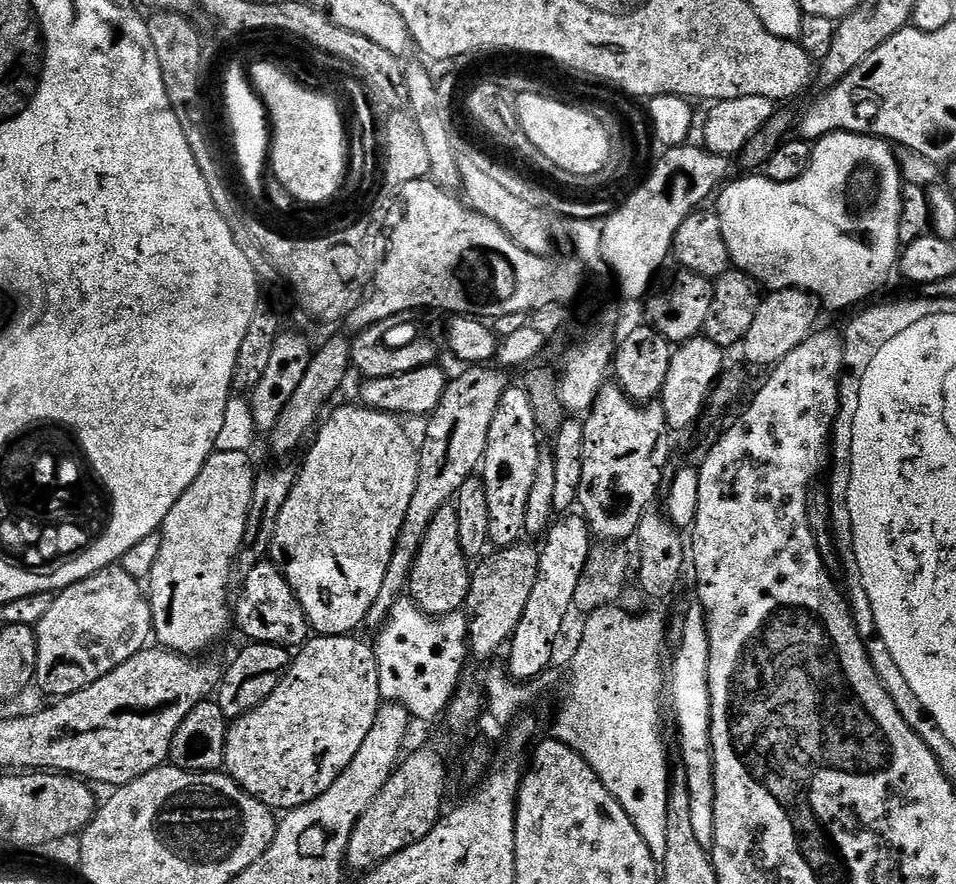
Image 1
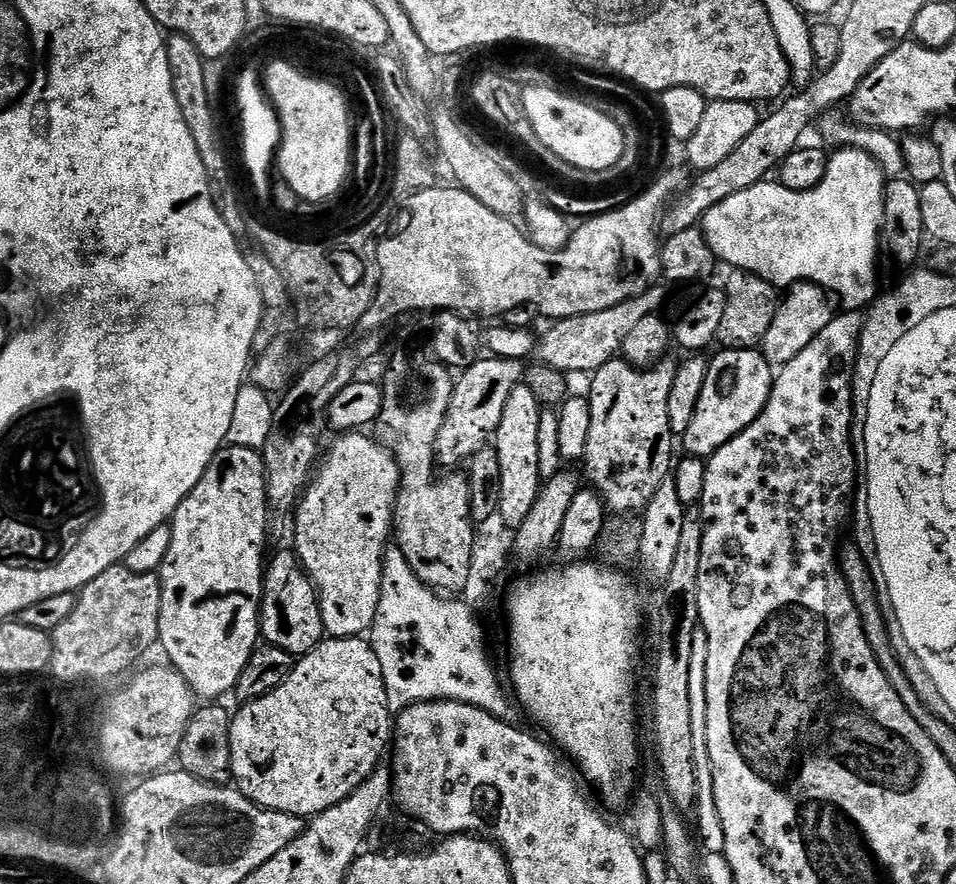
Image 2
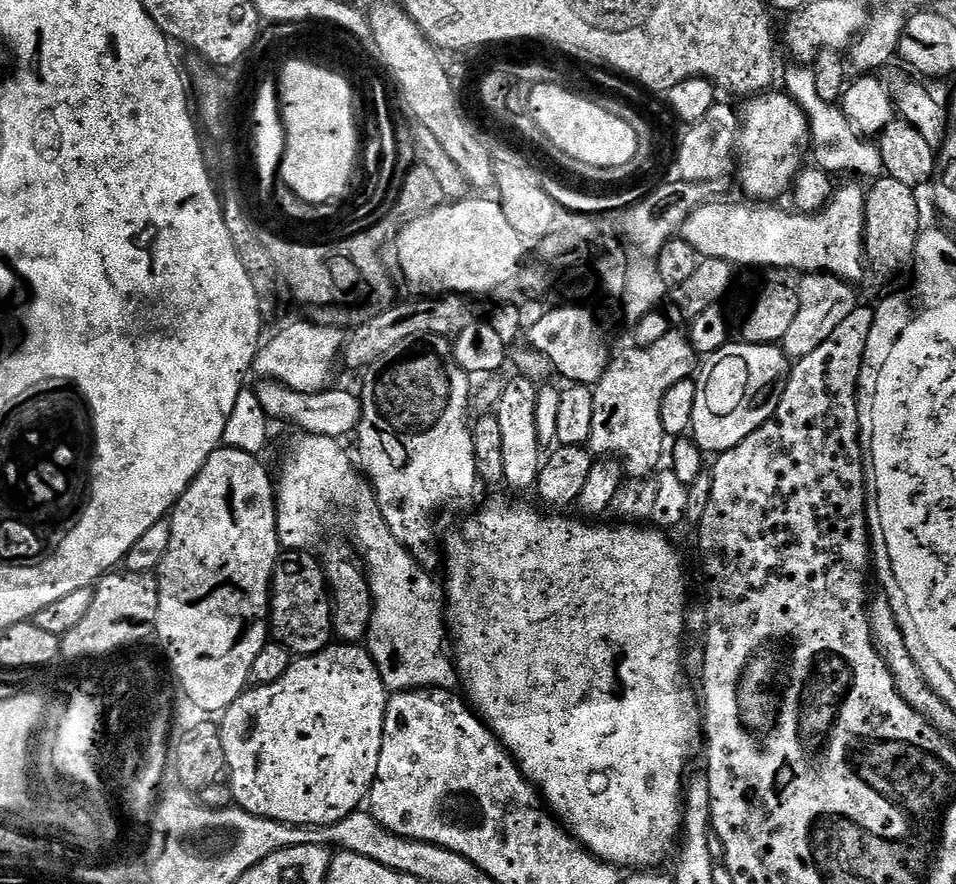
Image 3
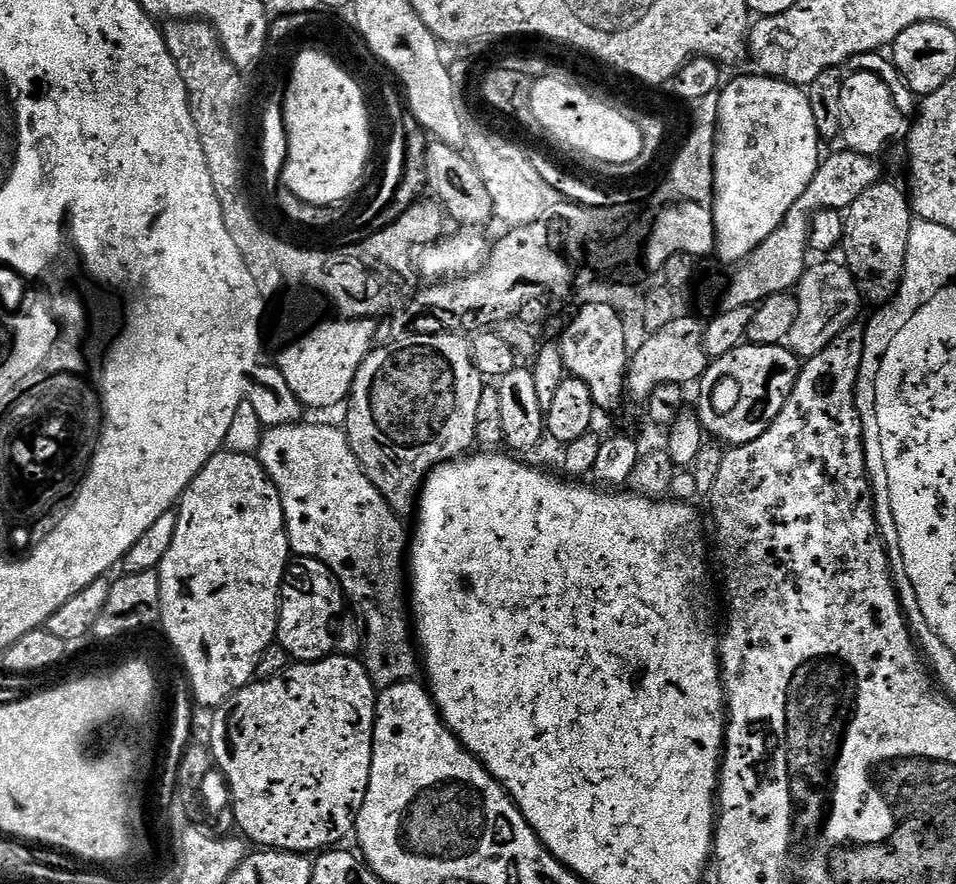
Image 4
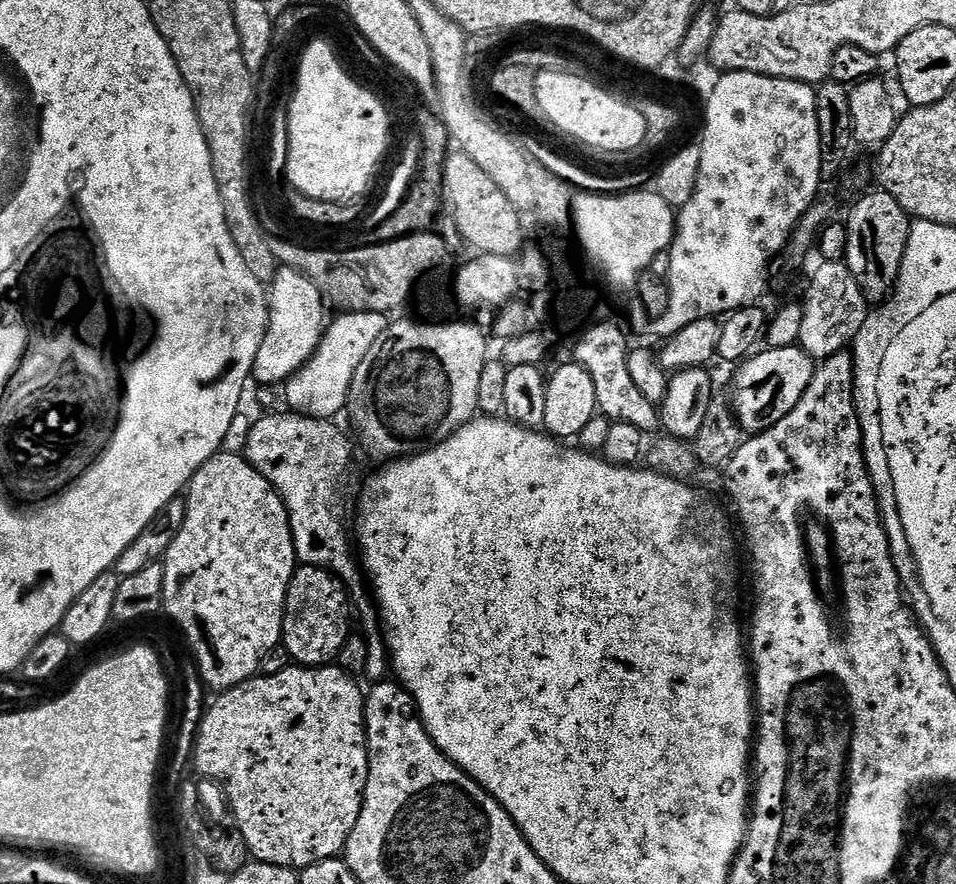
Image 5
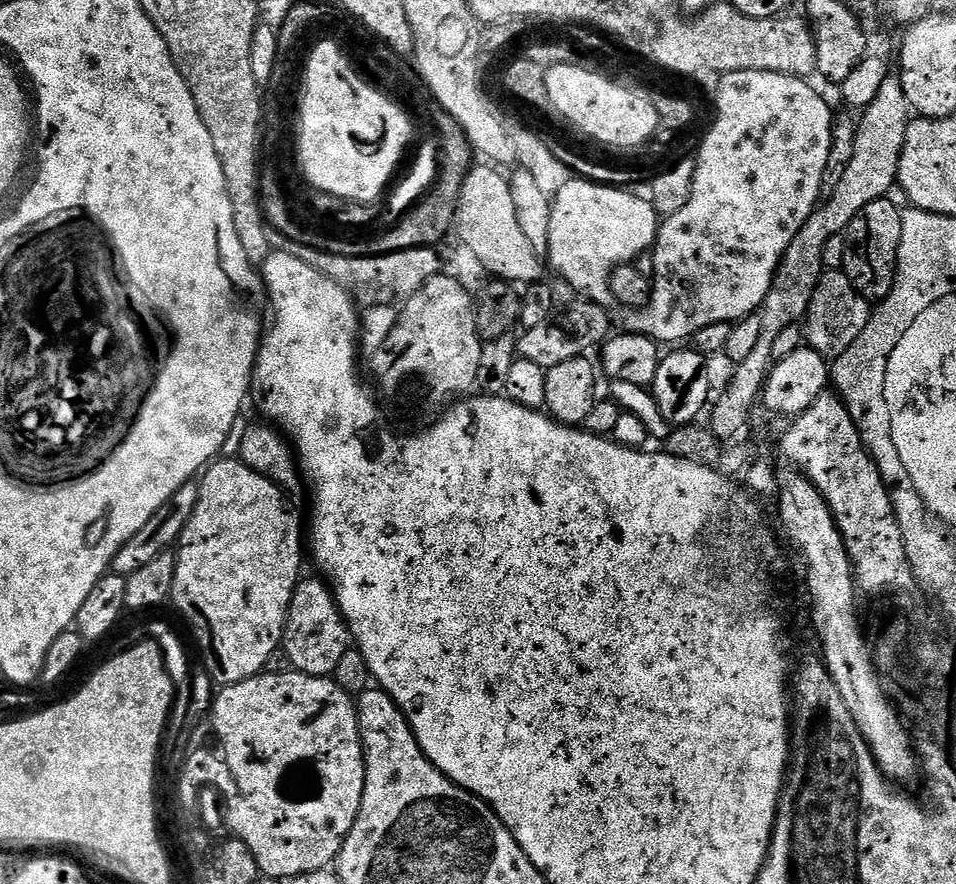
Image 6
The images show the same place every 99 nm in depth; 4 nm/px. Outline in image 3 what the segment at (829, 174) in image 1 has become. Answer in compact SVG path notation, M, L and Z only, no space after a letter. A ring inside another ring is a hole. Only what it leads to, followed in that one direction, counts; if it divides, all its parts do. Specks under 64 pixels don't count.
M844 184L831 193L831 199L819 212L803 215L796 210L783 212L780 206L769 206L764 202L744 204L716 204L709 202L693 210L680 228L679 235L701 257L728 260L733 266L757 264L760 268L793 268L799 274L830 272L845 281L855 282L866 276L864 255L864 197L865 189L856 184Z

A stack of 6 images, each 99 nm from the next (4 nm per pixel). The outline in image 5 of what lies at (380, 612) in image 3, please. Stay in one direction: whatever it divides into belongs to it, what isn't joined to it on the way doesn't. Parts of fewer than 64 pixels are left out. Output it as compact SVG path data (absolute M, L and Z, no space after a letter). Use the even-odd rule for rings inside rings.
M283 410L268 414L259 419L257 417L250 430L250 438L246 438L243 450L244 459L274 486L274 490L282 498L288 511L290 530L294 538L294 550L300 564L309 564L325 568L333 572L337 578L347 586L351 603L358 613L363 635L368 642L368 661L366 662L366 676L369 681L379 682L389 675L390 657L388 645L384 643L382 621L378 615L377 605L370 595L369 585L366 583L365 573L362 571L361 561L354 551L354 540L350 535L350 508L348 512L348 487L352 484L352 444L348 441L347 434L336 422L326 419L314 419L300 413Z

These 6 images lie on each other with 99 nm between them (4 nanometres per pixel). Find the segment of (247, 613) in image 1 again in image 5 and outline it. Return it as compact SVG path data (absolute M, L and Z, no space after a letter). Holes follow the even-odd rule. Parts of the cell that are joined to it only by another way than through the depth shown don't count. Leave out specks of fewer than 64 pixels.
M300 564L292 575L284 603L282 646L297 665L309 668L331 665L349 638L348 623L352 616L354 620L354 608L347 587L333 572Z

